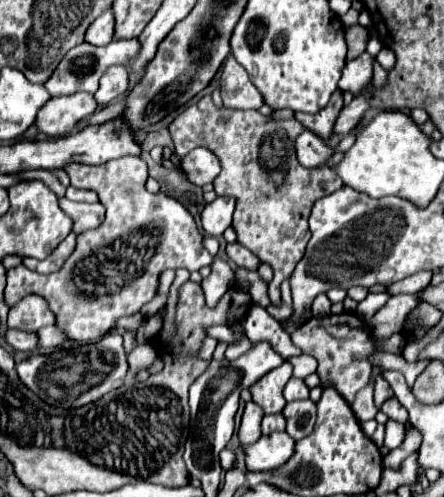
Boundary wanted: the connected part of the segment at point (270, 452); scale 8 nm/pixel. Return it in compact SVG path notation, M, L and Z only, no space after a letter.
M273 432L261 436L255 444L239 444L245 454L245 468L247 470L273 470L285 464L291 454L295 440L289 438L285 432Z

